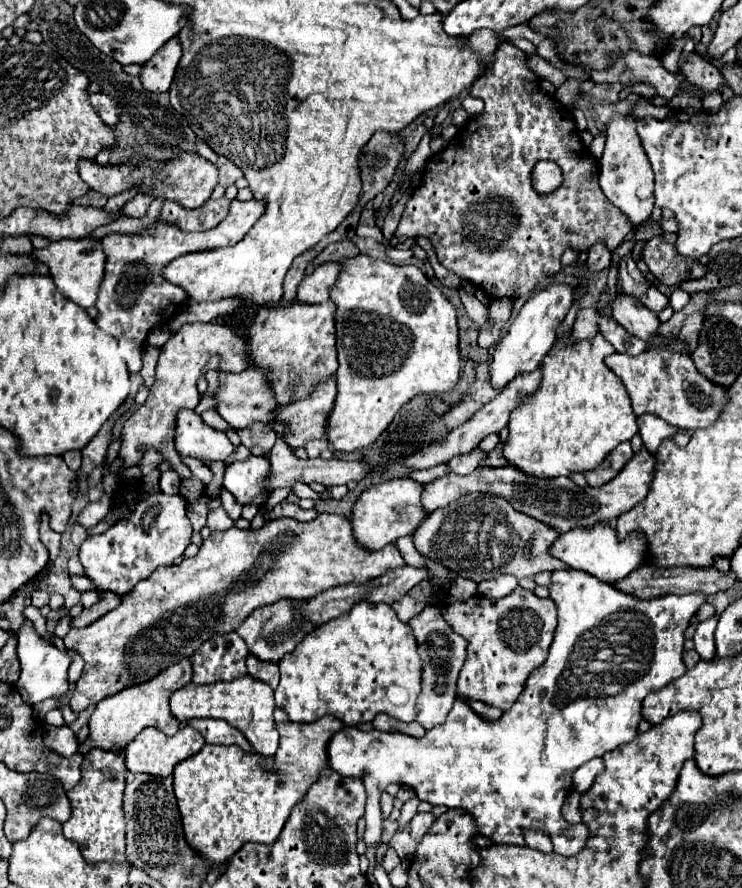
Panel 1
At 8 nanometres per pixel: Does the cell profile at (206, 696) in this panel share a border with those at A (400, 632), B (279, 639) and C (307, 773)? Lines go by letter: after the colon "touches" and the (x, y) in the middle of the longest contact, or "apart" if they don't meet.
A: touches (274, 698)
B: apart
C: touches (276, 748)

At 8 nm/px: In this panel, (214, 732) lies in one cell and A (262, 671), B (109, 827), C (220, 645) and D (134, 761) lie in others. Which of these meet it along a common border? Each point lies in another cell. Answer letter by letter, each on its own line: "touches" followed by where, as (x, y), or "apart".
A: apart
B: apart
C: apart
D: touches (198, 731)

